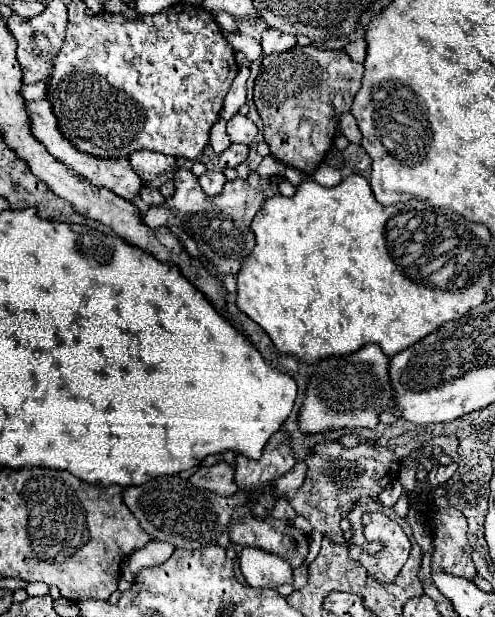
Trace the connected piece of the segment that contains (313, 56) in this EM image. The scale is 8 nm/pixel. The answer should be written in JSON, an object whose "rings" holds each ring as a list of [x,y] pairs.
{"rings":[[[295,46],[281,54],[263,56],[259,76],[255,78],[253,102],[263,120],[263,138],[269,144],[271,156],[275,156],[281,164],[293,166],[305,174],[313,174],[325,160],[327,150],[333,146],[337,128],[337,116],[341,112],[349,112],[353,104],[353,96],[359,92],[359,82],[363,76],[363,64],[353,62],[343,56],[341,50],[321,50],[315,46]]]}

